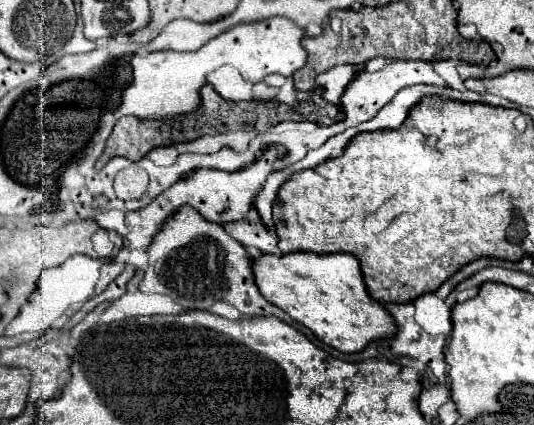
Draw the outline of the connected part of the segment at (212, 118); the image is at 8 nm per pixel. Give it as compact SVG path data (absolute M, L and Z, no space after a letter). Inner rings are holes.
M209 84L201 88L201 96L203 96L203 102L195 112L185 114L185 116L177 116L177 118L171 118L171 120L141 120L141 118L133 118L133 116L121 118L115 124L113 134L107 140L105 152L99 158L97 168L103 168L115 156L123 156L123 158L129 158L129 160L135 162L135 160L141 160L149 150L153 150L157 146L171 146L171 144L179 144L179 142L191 142L191 140L201 138L205 134L245 130L245 126L253 126L253 130L265 132L271 126L289 120L289 112L291 112L291 108L281 104L281 102L259 102L259 100L231 102L231 100L225 100Z

